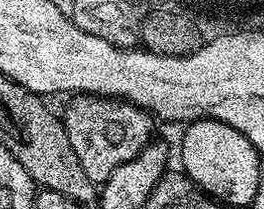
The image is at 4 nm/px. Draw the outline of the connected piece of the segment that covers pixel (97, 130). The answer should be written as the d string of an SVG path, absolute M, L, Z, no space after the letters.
M75 94L67 102L70 103L66 106L66 114L61 115L62 127L68 132L68 141L84 167L88 180L95 184L106 182L108 176L112 176L112 172L120 168L120 164L128 164L128 160L132 160L132 156L136 156L144 147L150 145L155 137L155 119L148 111L141 110L132 102L124 102L121 98L101 98L98 94Z

